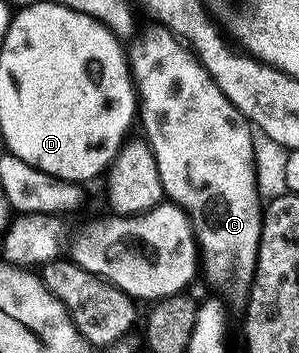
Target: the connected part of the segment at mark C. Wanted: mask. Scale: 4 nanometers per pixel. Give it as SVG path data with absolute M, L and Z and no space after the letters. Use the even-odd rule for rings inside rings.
M154 29L158 30L142 39L139 37L133 43L135 46L129 47L128 61L140 103L140 126L142 122L145 141L150 143L156 168L160 172L162 193L189 215L200 245L204 274L222 282L225 278L233 279L242 266L248 274L253 273L262 235L262 213L260 202L258 206L258 174L254 171L255 135L252 127L232 104L232 100L228 100L228 96L216 88L212 76L208 76L205 68L198 63L193 51L169 30Z

